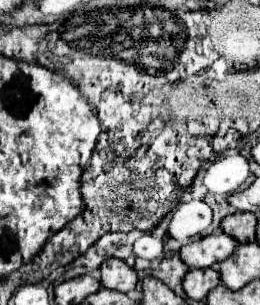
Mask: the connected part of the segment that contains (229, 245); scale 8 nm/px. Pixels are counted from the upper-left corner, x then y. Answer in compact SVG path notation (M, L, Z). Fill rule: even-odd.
M210 234L180 248L180 258L190 268L212 268L232 254L236 240L228 234Z

